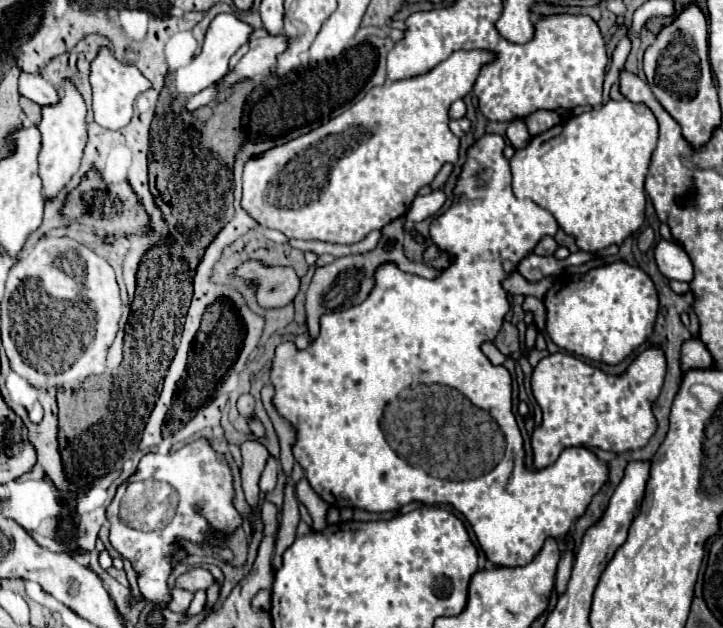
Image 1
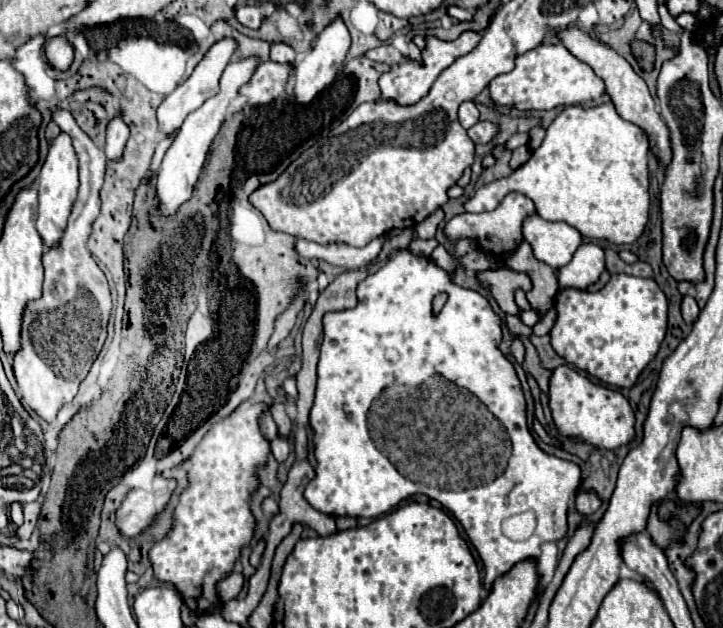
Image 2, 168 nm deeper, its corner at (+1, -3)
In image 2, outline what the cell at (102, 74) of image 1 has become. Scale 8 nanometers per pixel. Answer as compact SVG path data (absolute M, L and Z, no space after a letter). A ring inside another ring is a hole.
M117 112L109 122L107 122L107 142L105 142L105 156L109 160L115 160L121 156L123 146L129 138L129 124L123 120L123 114Z

